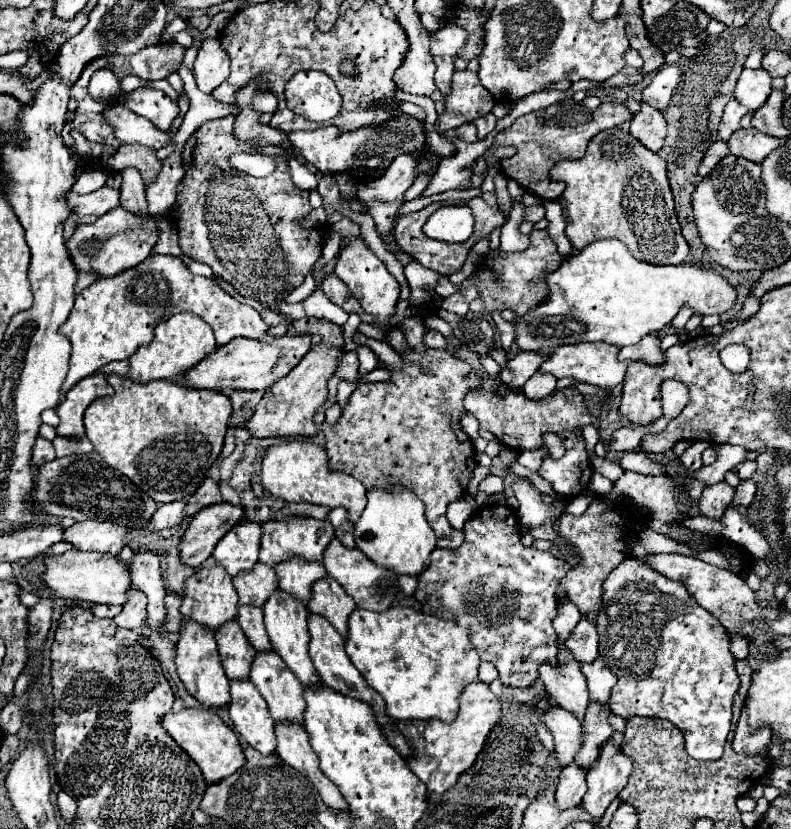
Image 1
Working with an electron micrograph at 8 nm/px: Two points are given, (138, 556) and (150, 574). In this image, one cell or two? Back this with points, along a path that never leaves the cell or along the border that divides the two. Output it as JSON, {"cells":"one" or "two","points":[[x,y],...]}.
{"cells":"one","points":[[140,568]]}

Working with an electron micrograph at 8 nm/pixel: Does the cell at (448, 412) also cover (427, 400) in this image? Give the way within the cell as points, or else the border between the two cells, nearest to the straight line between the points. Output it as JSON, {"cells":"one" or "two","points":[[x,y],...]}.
{"cells":"one","points":[[443,406]]}

